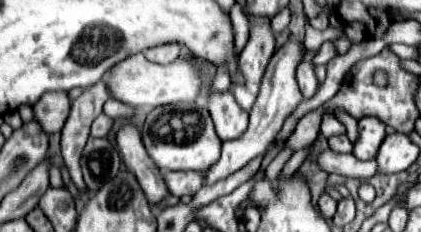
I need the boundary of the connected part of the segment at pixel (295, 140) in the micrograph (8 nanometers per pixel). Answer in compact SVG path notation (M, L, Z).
M319 108L319 110L313 110L313 112L309 112L309 114L305 114L305 116L299 120L299 124L297 124L297 128L295 128L295 132L293 132L293 136L285 142L283 150L285 150L285 148L301 150L301 148L309 146L309 144L315 140L317 132L319 132L321 112L323 112L323 110Z

